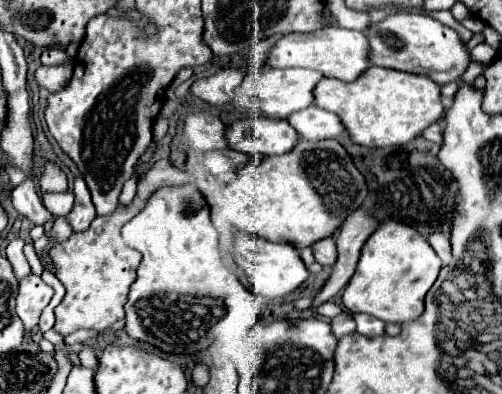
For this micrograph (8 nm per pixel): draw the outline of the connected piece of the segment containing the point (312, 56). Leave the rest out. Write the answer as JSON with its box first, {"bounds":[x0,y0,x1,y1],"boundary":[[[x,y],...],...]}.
{"bounds":[266,27,370,81],"boundary":[[[326,27],[318,33],[290,33],[284,35],[266,55],[270,67],[306,67],[324,73],[326,77],[334,77],[340,81],[354,81],[370,67],[370,45],[364,33],[344,29],[344,27]]]}

